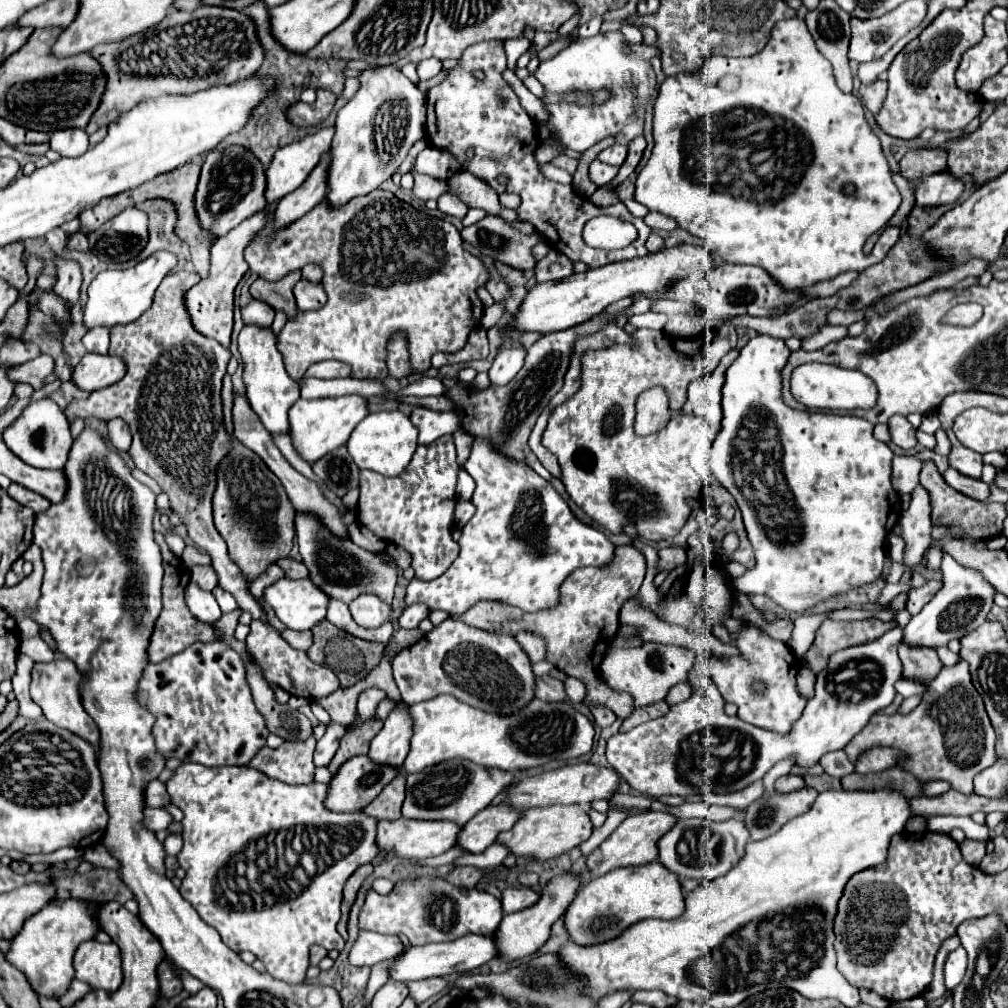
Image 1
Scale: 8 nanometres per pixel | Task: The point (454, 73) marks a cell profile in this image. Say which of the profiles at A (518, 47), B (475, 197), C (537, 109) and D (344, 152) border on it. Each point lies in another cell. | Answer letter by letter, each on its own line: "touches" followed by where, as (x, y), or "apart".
A: touches (505, 54)
B: touches (481, 179)
C: touches (518, 97)
D: touches (426, 116)

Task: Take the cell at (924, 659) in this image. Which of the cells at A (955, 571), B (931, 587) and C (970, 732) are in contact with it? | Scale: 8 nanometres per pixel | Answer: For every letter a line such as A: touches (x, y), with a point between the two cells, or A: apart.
A: touches (917, 647)
B: apart
C: touches (935, 677)

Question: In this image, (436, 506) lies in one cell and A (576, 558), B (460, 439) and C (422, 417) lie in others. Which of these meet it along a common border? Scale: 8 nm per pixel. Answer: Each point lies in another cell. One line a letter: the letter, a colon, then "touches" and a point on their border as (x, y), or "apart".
A: touches (445, 570)
B: touches (455, 451)
C: touches (436, 439)

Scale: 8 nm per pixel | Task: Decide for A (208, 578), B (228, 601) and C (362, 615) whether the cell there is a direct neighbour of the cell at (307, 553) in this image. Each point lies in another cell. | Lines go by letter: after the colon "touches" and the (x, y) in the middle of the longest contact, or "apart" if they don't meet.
A: apart
B: apart
C: touches (373, 593)

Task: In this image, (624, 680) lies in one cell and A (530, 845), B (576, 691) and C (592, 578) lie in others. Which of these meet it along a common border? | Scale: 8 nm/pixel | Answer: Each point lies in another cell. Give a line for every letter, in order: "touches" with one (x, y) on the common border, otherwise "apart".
A: apart
B: apart
C: touches (610, 685)

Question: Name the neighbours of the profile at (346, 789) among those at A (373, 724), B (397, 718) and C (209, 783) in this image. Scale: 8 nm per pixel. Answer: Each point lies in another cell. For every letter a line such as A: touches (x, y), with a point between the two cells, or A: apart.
A: touches (347, 760)
B: touches (381, 764)
C: touches (336, 811)

